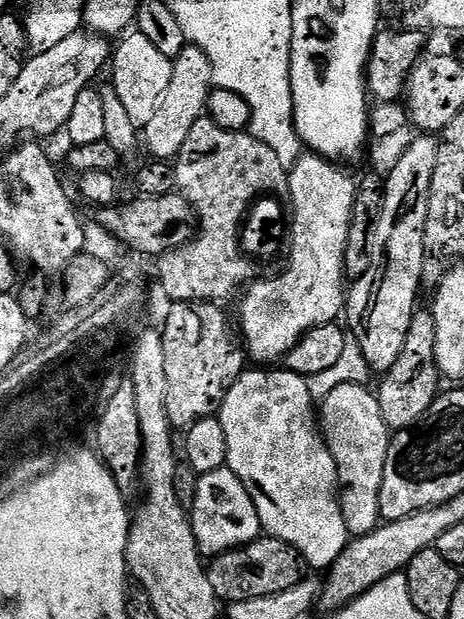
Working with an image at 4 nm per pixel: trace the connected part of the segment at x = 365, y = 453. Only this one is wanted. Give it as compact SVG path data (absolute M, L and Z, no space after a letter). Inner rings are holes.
M363 384L335 386L335 390L331 390L331 394L327 394L327 398L320 401L319 423L321 435L324 436L327 446L331 450L331 458L335 458L343 522L347 526L350 537L366 536L368 532L373 532L382 523L379 510L379 490L383 486L383 466L387 462L391 429L383 418L383 410L379 410L376 395Z

